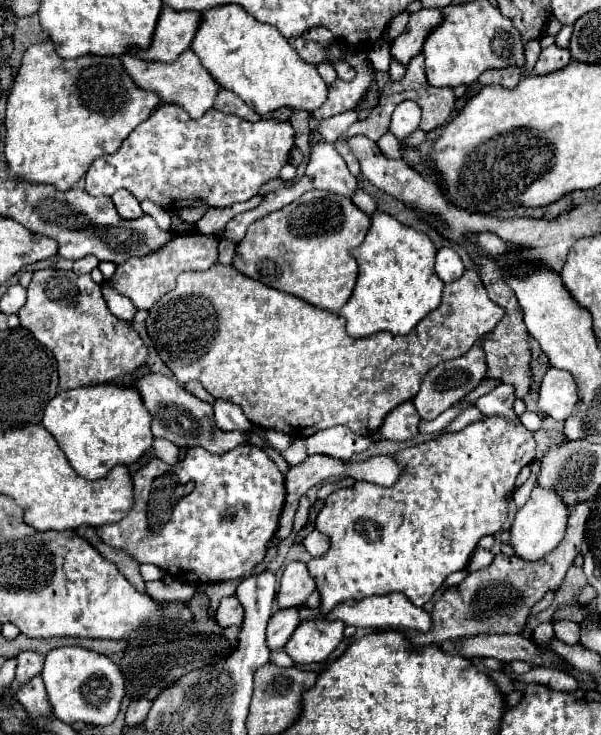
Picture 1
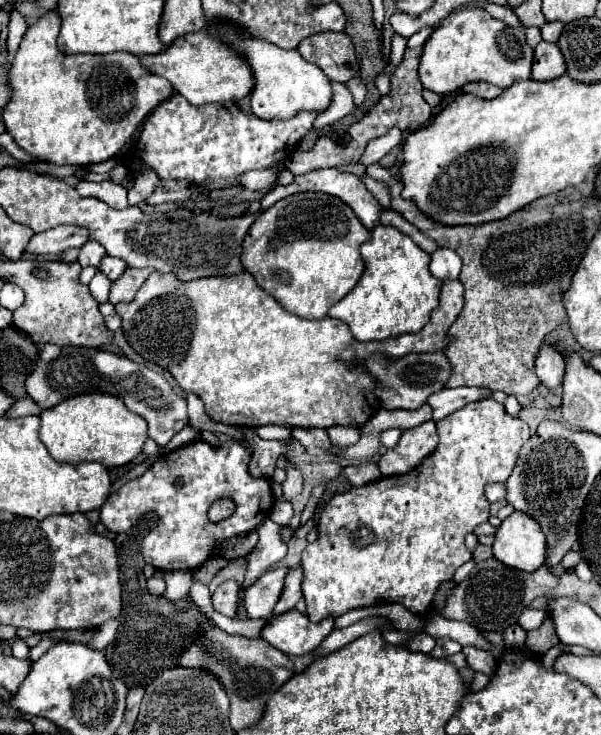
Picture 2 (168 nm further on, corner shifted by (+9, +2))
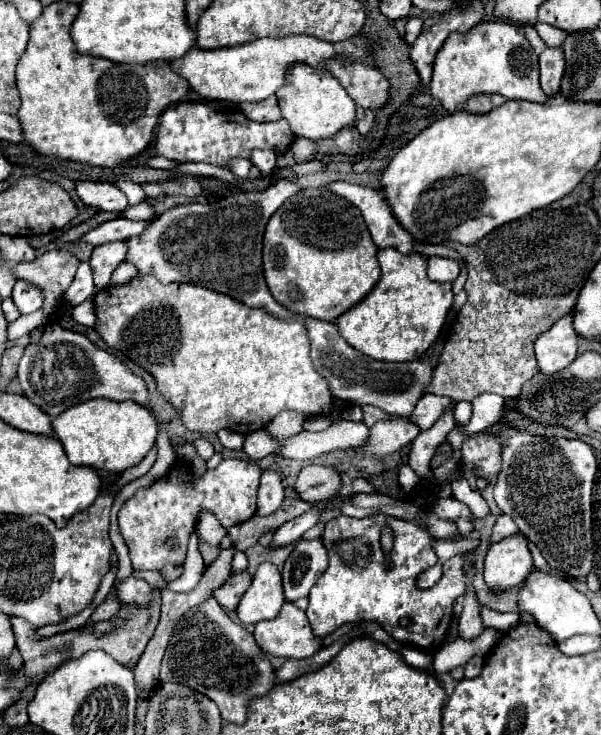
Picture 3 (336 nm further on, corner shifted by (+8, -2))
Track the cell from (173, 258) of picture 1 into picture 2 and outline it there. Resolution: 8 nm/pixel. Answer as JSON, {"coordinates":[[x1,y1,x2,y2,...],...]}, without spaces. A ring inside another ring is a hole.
{"coordinates":[[128,268,124,270,124,274,112,284,112,292,110,292,110,302,116,306,120,302,130,302,134,300,134,294,138,292,138,288,142,286,142,282,152,274,152,268]]}

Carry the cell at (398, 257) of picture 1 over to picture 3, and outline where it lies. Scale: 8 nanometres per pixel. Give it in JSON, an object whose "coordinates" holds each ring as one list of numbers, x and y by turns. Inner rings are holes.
{"coordinates":[[395,248,379,250,381,280,371,294,355,308,339,316,335,326,339,334,359,352,373,360,407,362,417,360,439,336,447,312,453,304,451,284,439,284,427,278,427,260,421,254,405,256]]}

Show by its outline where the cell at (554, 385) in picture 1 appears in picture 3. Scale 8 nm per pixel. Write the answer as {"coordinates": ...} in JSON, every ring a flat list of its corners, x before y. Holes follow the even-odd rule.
{"coordinates":[[573,310,567,316,559,318,547,332,535,340,535,354,543,374,555,374,567,368,577,356,579,334,573,324]]}

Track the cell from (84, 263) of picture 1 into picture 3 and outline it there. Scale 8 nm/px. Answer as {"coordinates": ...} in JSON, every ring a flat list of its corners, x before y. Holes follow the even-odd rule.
{"coordinates":[[125,240,95,246,89,264,93,268,97,288,105,288,111,282,113,270,125,260,125,256,127,256,127,242]]}

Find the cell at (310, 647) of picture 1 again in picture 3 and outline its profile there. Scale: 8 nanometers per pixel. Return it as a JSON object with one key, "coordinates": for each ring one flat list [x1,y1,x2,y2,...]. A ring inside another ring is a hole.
{"coordinates":[[293,602,283,604,275,620,255,624,255,640,261,650,283,658,313,656,321,648,321,640,311,632,305,610,297,608]]}

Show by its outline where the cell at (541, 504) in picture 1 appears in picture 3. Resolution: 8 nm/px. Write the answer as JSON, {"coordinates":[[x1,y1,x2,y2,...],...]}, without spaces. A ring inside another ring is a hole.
{"coordinates":[[515,534,491,544,483,564,483,580,487,588,499,596,509,588,519,586,531,566,533,558,527,548,527,540,523,534]]}

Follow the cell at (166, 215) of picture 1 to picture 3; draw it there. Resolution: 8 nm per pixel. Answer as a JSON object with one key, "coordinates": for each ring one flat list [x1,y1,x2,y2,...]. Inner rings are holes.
{"coordinates":[[117,180,115,182,125,194,127,194,127,198,129,198,129,204,139,204,141,200,143,200,143,196,145,196,145,192,143,192,143,188,137,184,137,182,125,182,125,180]]}

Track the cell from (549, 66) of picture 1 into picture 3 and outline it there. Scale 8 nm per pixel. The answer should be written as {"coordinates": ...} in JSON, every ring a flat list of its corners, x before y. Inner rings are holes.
{"coordinates":[[545,48,539,56,539,68,541,68,541,88,547,96,555,96,559,92,559,84,563,78,565,58,563,48]]}

